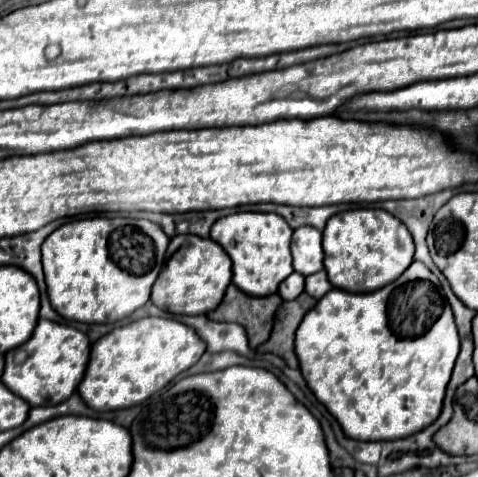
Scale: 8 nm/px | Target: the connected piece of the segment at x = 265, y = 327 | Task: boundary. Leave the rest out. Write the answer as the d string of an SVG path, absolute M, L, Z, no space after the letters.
M229 286L223 302L215 312L209 312L207 316L215 322L237 322L243 328L247 328L249 346L255 350L263 342L269 340L271 328L273 328L273 316L275 310L281 304L279 294L255 298L241 292L237 286Z

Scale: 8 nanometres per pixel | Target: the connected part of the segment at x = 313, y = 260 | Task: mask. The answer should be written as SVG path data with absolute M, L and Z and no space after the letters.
M301 226L293 232L291 242L293 268L295 272L309 276L317 270L323 270L323 248L321 248L321 232L313 226Z

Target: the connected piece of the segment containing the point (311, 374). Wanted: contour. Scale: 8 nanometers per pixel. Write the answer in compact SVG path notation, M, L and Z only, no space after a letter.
M415 260L395 282L381 290L369 294L351 294L337 288L329 290L329 294L325 294L325 298L321 298L299 324L295 334L295 354L301 374L315 398L341 424L347 438L361 442L399 440L427 428L437 420L443 406L445 388L459 354L459 334L453 312L449 306L443 310L437 290L437 276L431 274L423 262Z

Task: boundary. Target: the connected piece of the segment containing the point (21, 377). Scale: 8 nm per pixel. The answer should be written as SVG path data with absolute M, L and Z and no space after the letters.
M39 320L33 336L25 344L5 354L5 370L1 382L9 390L13 390L13 394L25 398L29 406L59 404L77 390L77 384L81 382L89 362L89 352L91 352L91 344L83 332L67 324Z

